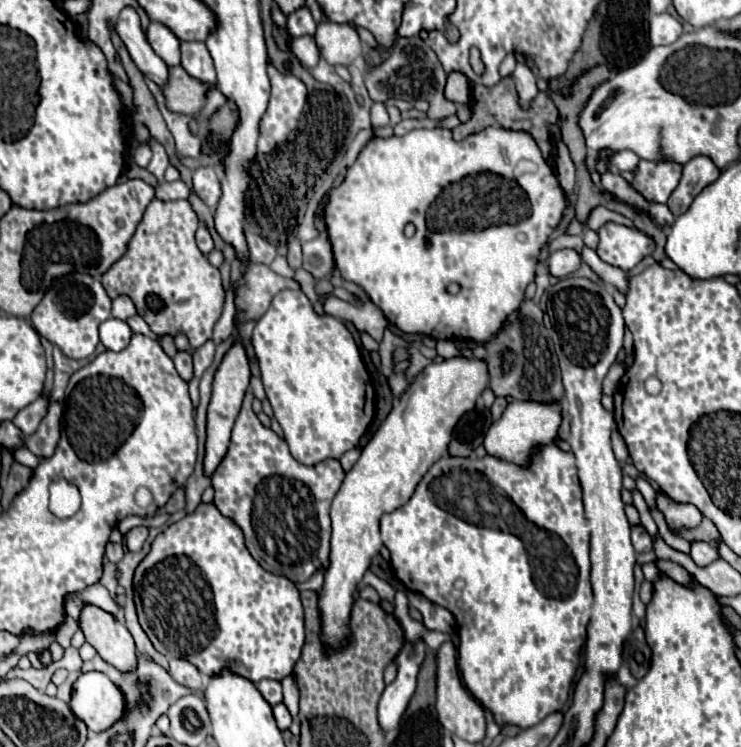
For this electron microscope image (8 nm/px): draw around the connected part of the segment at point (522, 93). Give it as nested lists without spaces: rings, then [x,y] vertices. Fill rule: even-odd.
[[[517,63],[515,71],[513,71],[513,79],[515,79],[517,95],[519,95],[519,105],[523,109],[527,109],[531,105],[531,101],[535,99],[535,95],[539,93],[537,77],[533,75],[533,71],[525,63]]]

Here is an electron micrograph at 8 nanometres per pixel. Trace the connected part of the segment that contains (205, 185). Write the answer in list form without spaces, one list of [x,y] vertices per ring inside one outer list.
[[[199,167],[193,173],[193,189],[195,193],[205,201],[207,207],[215,207],[219,197],[221,197],[221,187],[219,187],[219,179],[213,171],[213,167]]]

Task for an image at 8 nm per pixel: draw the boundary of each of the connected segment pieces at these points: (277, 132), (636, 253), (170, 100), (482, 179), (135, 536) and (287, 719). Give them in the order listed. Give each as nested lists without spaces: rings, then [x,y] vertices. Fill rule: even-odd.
[[[269,65],[269,79],[271,101],[261,119],[257,145],[258,152],[265,155],[287,141],[289,133],[297,127],[307,101],[307,89],[297,77],[281,75],[273,65]]]
[[[605,223],[599,229],[597,255],[607,265],[629,271],[649,253],[653,253],[653,241],[639,229],[617,223]]]
[[[181,65],[169,69],[169,81],[161,87],[167,107],[185,115],[197,115],[203,109],[209,89],[209,83],[191,77]]]
[[[491,125],[479,133],[467,135],[461,143],[457,143],[451,137],[451,129],[435,127],[435,129],[413,129],[403,137],[393,135],[387,139],[381,139],[381,137],[369,139],[369,143],[359,153],[357,161],[347,169],[343,183],[329,191],[329,201],[323,211],[323,221],[329,227],[329,243],[333,247],[335,267],[339,269],[341,277],[363,287],[365,293],[369,295],[369,299],[383,311],[387,321],[397,325],[403,333],[423,333],[423,335],[431,335],[433,339],[451,339],[451,341],[461,339],[461,341],[483,343],[491,335],[495,335],[499,331],[501,323],[505,321],[505,317],[523,303],[525,287],[535,277],[535,267],[539,263],[541,247],[545,247],[549,235],[557,227],[565,205],[567,205],[567,197],[565,197],[565,191],[563,191],[559,179],[555,177],[551,165],[545,161],[541,149],[537,147],[535,139],[527,131],[513,131],[513,129],[505,129],[501,125]],[[409,221],[415,223],[415,227],[417,227],[417,233],[411,239],[407,239],[403,235],[403,227]],[[449,283],[461,285],[461,291],[455,297],[449,297],[445,293],[445,285],[449,285]]]
[[[133,527],[127,535],[125,535],[125,541],[127,541],[127,547],[129,551],[141,551],[145,539],[147,539],[147,527]]]
[[[277,703],[273,707],[273,713],[275,713],[275,721],[277,721],[277,727],[283,731],[283,729],[289,729],[291,725],[291,713],[289,709],[285,707],[285,703]]]

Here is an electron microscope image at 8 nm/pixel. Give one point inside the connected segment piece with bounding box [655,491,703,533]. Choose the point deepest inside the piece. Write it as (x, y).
(679, 516)

